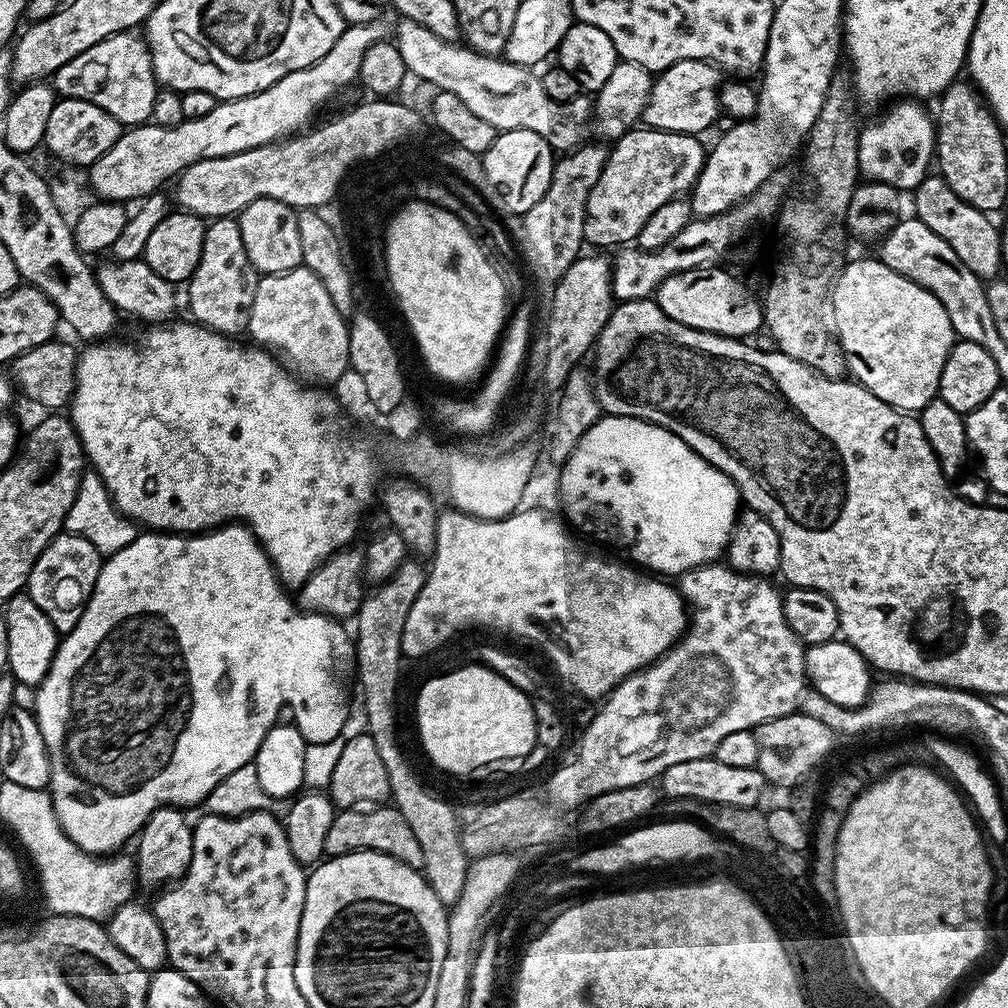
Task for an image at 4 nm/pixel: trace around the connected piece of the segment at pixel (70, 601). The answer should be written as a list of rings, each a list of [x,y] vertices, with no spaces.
[[[65,531],[55,536],[46,550],[38,554],[38,562],[34,562],[34,570],[30,570],[26,595],[36,603],[38,610],[42,610],[42,614],[46,614],[57,633],[74,630],[78,618],[82,618],[82,610],[94,590],[101,563],[100,552],[94,550],[86,538]]]

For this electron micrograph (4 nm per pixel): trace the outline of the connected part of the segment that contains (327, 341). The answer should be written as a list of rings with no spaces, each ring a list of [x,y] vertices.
[[[301,266],[291,268],[288,272],[260,276],[258,286],[254,290],[254,306],[250,309],[247,335],[253,336],[257,345],[278,354],[287,371],[295,374],[301,381],[312,386],[332,386],[339,375],[350,367],[348,325],[349,321],[336,309],[334,302],[330,302],[326,286],[309,268]]]

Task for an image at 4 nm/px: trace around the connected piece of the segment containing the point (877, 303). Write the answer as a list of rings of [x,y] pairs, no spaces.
[[[879,258],[849,259],[830,289],[830,320],[844,351],[851,379],[870,390],[874,398],[882,398],[882,402],[905,414],[919,414],[931,400],[937,399],[942,366],[946,366],[954,333],[942,302],[938,302],[930,290],[922,290],[922,286],[910,282],[910,278],[902,278],[902,274],[890,270]]]

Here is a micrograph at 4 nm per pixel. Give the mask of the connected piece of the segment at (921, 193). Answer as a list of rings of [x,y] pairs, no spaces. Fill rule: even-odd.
[[[929,174],[916,187],[914,197],[916,197],[915,219],[930,226],[930,230],[934,230],[934,234],[938,234],[938,238],[942,238],[942,242],[946,242],[950,246],[950,250],[954,250],[954,254],[958,254],[958,258],[962,258],[962,262],[966,262],[966,266],[970,266],[970,270],[975,276],[988,282],[1001,275],[1000,263],[1004,260],[1004,248],[1000,245],[1000,232],[992,225],[993,217],[989,213],[980,212],[974,206],[964,202],[962,198],[958,198],[958,195],[954,194],[954,191],[939,174]]]

